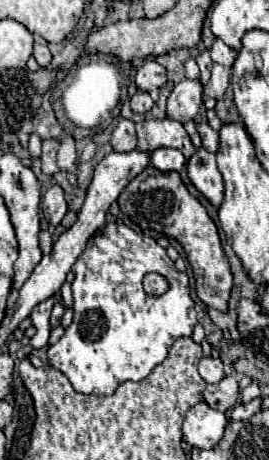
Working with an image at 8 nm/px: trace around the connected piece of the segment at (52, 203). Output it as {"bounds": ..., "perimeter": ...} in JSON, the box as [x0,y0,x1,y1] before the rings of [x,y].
{"bounds":[42,186,68,226],"perimeter":[[[50,186],[42,198],[42,210],[46,220],[52,226],[58,226],[60,220],[64,218],[64,214],[68,212],[68,204],[64,200],[64,192],[60,186]]]}

